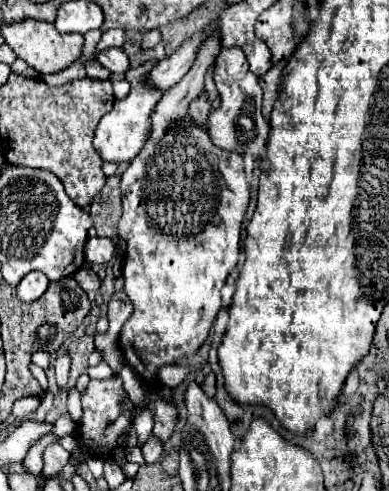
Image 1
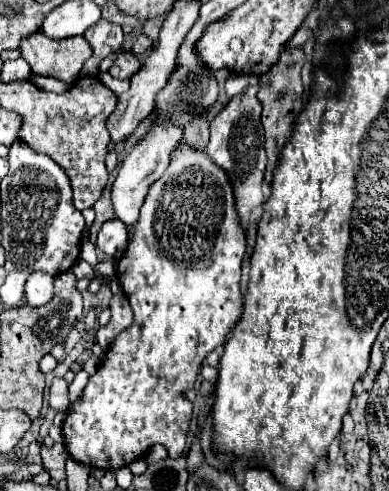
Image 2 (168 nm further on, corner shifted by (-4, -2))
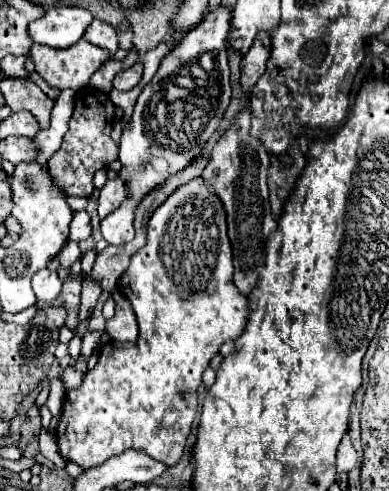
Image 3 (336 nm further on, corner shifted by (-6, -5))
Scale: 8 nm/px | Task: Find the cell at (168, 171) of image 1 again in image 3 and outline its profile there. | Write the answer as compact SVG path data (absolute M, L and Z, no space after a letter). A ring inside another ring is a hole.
M194 178L170 194L152 214L148 222L148 244L132 256L128 270L118 282L118 290L132 302L136 312L140 324L138 340L136 343L112 340L104 344L94 370L84 374L78 388L66 392L60 424L56 428L56 440L64 460L88 470L128 448L136 448L166 466L178 464L196 416L196 390L202 384L202 372L224 342L236 340L244 332L248 320L248 302L232 284L232 270L232 248L226 236L226 218L220 198L208 190L202 178Z

